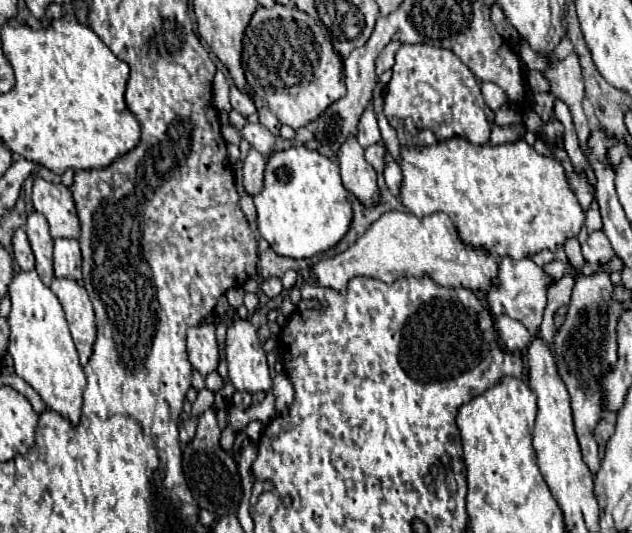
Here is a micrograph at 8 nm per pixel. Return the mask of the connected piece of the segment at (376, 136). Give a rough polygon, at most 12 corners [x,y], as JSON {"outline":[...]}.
{"outline":[[372,105],[360,117],[358,143],[366,149],[380,141]]}

